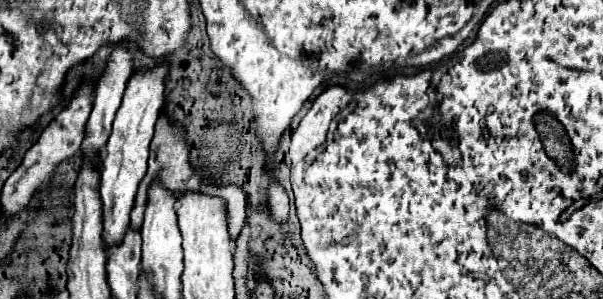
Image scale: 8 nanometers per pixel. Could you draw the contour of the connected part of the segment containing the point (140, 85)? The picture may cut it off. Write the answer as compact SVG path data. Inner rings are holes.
M158 64L152 72L132 76L126 84L126 92L122 98L122 106L114 118L112 134L106 144L106 154L102 158L102 176L100 176L100 198L102 198L102 242L104 250L116 248L124 242L124 234L130 226L130 212L134 206L136 190L142 178L146 176L146 160L148 160L148 144L154 134L154 124L158 120L158 110L162 106L164 94L164 76L168 64Z

